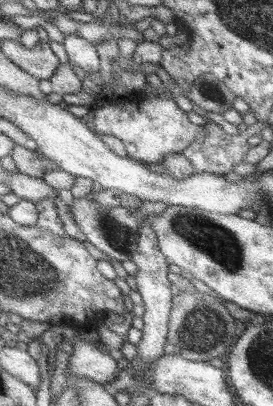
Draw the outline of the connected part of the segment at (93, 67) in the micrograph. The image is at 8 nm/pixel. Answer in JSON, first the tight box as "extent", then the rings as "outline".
{"extent":[64,35,101,74],"outline":[[[66,35],[64,45],[73,67],[80,68],[87,74],[100,73],[101,55],[95,42],[80,35]]]}

